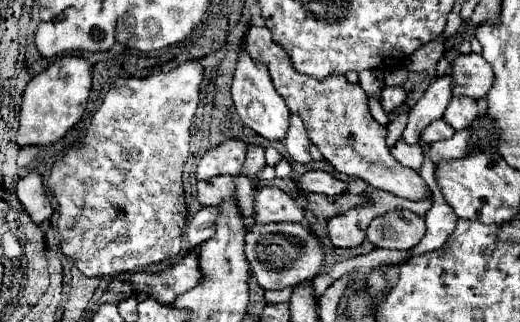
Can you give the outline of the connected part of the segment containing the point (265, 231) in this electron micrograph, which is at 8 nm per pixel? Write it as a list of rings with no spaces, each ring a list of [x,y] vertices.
[[[255,223],[245,237],[245,257],[263,289],[285,289],[313,281],[325,267],[323,241],[309,227],[299,223]]]

